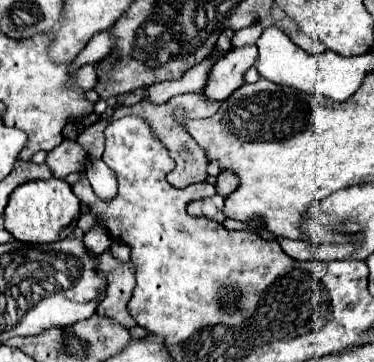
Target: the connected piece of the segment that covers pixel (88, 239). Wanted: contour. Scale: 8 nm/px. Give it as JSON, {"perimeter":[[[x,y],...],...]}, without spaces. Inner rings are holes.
{"perimeter":[[[93,228],[93,232],[83,236],[83,244],[93,258],[99,258],[111,246],[111,242],[111,236],[107,232],[101,232],[101,228]]]}

